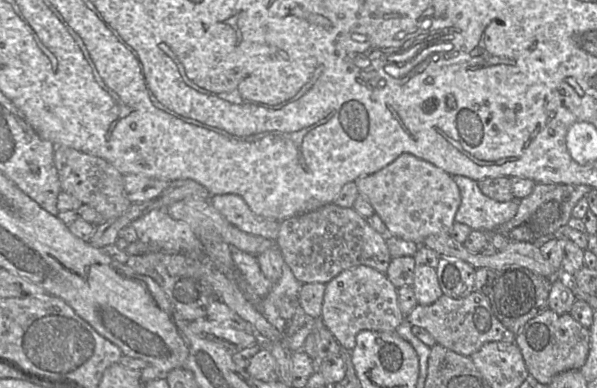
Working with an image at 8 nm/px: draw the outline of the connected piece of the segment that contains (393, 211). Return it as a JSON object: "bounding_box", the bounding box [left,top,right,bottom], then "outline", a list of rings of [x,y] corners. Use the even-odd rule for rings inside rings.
{"bounding_box":[355,154,461,245],"outline":[[[401,154],[386,167],[368,176],[360,177],[355,182],[360,195],[368,200],[375,213],[385,223],[388,235],[422,245],[425,238],[430,235],[449,234],[455,223],[455,215],[461,203],[457,184],[451,175],[412,154]]]}

